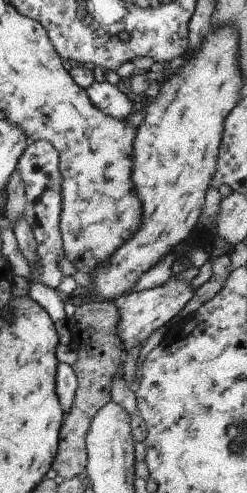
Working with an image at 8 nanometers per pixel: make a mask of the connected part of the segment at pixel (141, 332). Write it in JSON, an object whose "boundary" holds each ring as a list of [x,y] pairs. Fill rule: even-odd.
{"boundary":[[[171,276],[160,287],[154,287],[154,289],[146,291],[136,291],[136,293],[130,293],[130,295],[122,295],[112,301],[119,316],[116,334],[119,336],[125,351],[136,346],[141,347],[154,331],[166,326],[167,322],[183,309],[194,293],[195,289],[190,282],[180,281],[180,279]]]}

